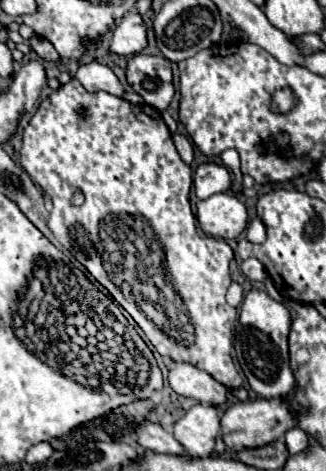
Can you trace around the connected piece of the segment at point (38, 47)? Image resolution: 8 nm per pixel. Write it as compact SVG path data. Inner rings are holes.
M33 36L31 40L23 40L23 38L19 38L17 42L25 42L25 44L29 44L29 46L37 52L37 56L41 56L43 60L59 60L59 52L53 48L53 44L49 44L49 40L41 38L41 36Z

